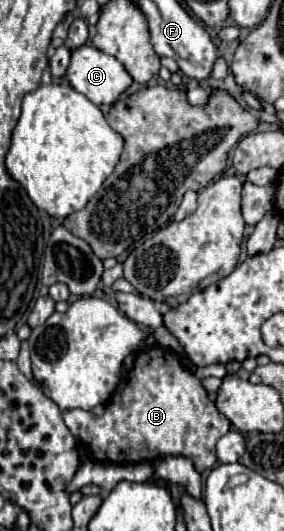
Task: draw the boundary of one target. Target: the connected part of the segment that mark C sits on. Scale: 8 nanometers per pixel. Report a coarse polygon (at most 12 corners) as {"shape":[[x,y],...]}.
{"shape":[[81,45],[65,77],[95,105],[133,81],[115,57]]}

